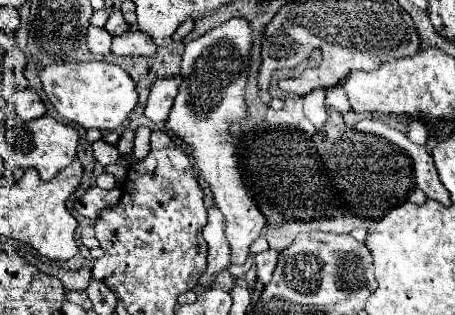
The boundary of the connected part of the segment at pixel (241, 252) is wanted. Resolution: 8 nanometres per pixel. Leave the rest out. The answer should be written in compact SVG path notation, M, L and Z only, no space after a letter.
M243 19L225 21L209 29L199 39L187 43L181 63L181 87L169 121L165 123L171 133L193 147L191 161L195 175L207 183L215 205L219 205L227 219L225 233L231 247L231 263L237 265L245 263L249 245L263 233L265 227L265 217L259 213L251 193L243 185L239 157L235 157L235 141L231 137L233 133L229 131L235 123L241 123L247 117L243 89L247 81L251 43L251 29Z

